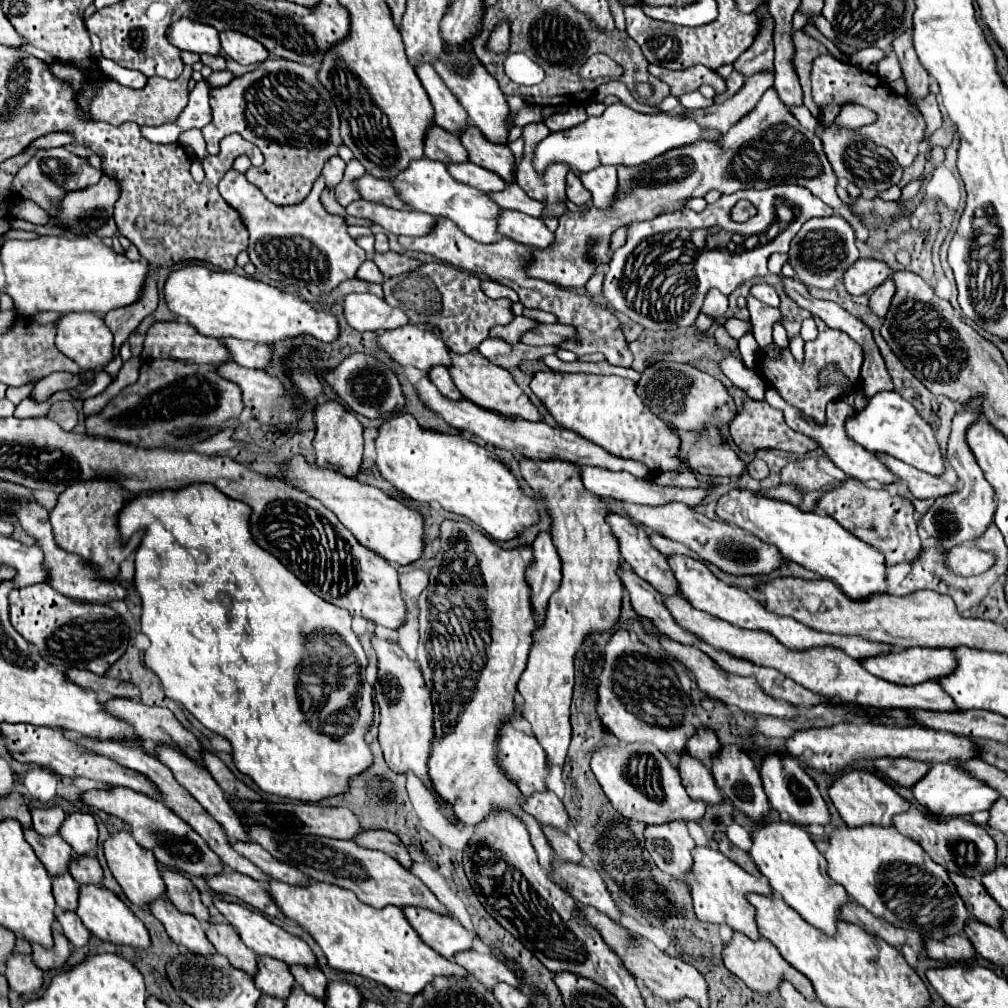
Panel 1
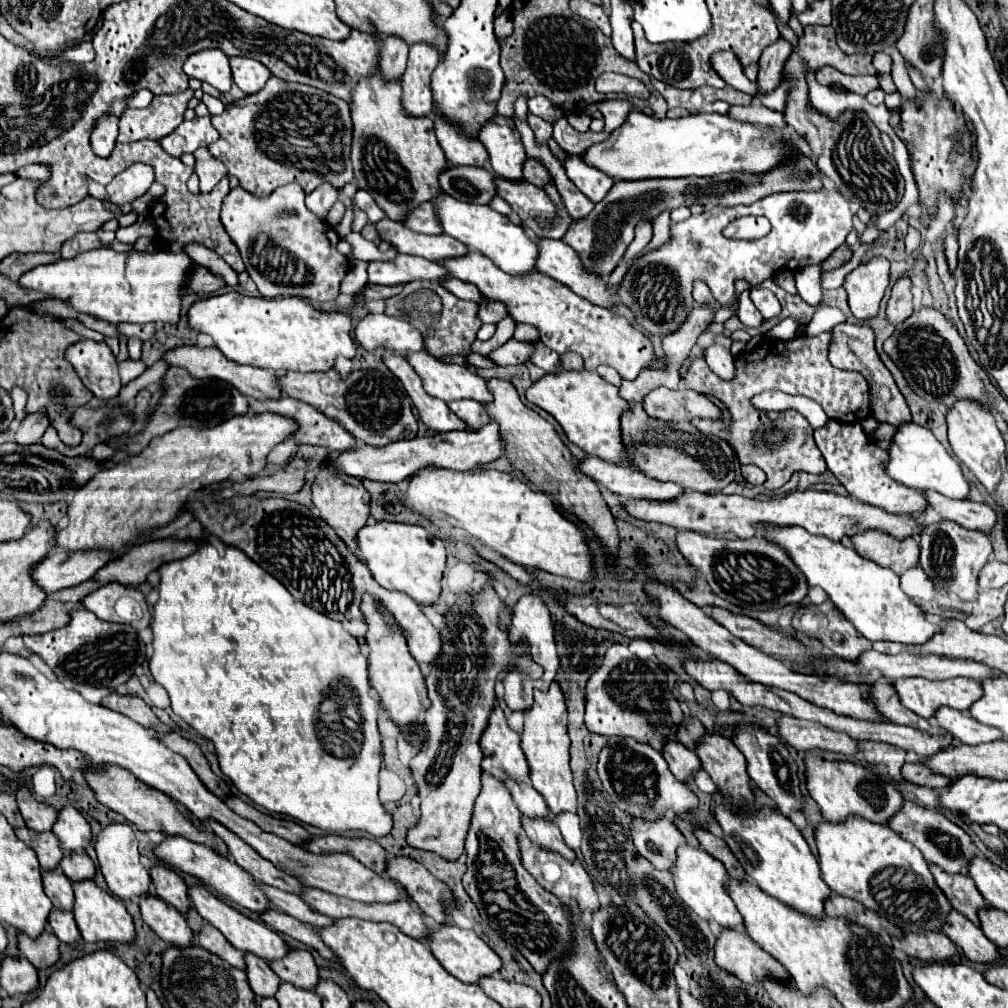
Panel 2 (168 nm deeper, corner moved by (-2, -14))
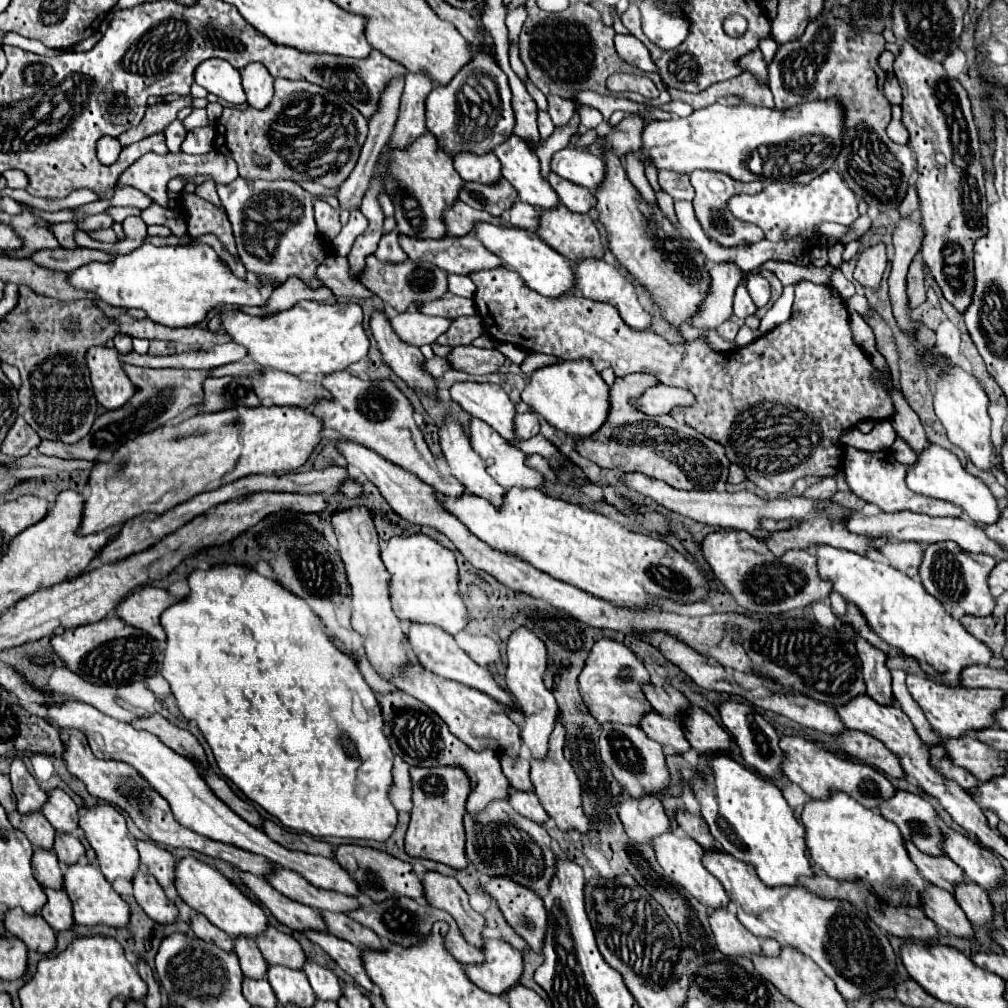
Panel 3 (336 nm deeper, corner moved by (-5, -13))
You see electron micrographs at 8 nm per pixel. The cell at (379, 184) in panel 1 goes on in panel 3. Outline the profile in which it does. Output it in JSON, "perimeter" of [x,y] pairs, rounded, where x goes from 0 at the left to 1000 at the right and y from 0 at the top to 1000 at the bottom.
{"perimeter":[[[453,198],[449,204],[441,206],[439,220],[441,220],[441,228],[443,228],[445,234],[461,234],[461,232],[465,232],[467,226],[469,226],[469,220],[489,220],[489,222],[497,222],[495,216],[491,216],[491,214],[487,214],[483,210],[471,208],[471,206],[463,204],[457,198]]]}

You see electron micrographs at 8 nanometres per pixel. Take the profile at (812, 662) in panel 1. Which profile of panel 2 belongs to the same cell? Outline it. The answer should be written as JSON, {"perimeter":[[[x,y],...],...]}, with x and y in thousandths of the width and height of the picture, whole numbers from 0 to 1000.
{"perimeter":[[[937,701],[935,705],[931,705],[927,713],[929,713],[929,719],[933,719],[937,725],[944,727],[952,737],[958,737],[958,739],[982,737],[996,731],[994,725],[982,719],[974,719],[968,713],[964,713],[960,707],[946,705],[942,701]]]}

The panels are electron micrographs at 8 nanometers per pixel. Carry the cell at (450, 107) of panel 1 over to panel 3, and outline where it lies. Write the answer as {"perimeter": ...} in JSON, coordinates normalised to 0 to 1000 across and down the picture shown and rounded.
{"perimeter":[[[489,151],[479,155],[455,153],[453,157],[449,157],[449,161],[451,161],[451,169],[461,181],[469,179],[469,181],[487,183],[497,177],[497,163]]]}

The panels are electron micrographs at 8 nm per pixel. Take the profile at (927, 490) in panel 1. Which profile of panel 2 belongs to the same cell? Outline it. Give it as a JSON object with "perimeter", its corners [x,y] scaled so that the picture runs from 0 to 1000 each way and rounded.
{"perimeter":[[[921,487],[919,495],[923,495],[923,503],[927,503],[938,517],[950,519],[952,523],[962,525],[962,527],[972,527],[980,533],[984,531],[984,525],[990,517],[988,507],[978,499],[946,497],[946,495],[931,491],[927,487]]]}

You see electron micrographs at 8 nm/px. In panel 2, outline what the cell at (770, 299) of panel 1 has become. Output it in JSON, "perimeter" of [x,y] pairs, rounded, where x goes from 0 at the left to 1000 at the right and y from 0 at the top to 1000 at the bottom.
{"perimeter":[[[746,285],[744,287],[744,297],[748,299],[750,307],[756,311],[758,316],[770,314],[774,311],[774,301],[770,297],[770,293],[758,285]]]}

